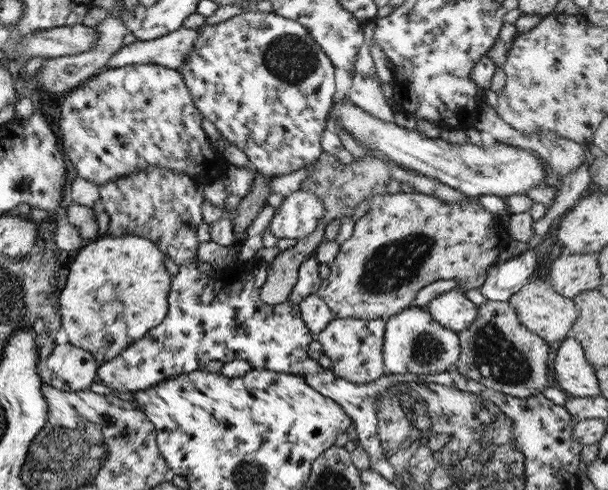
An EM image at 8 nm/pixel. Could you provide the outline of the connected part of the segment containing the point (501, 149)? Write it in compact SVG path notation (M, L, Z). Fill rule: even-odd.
M347 97L332 104L328 115L330 120L343 127L344 131L357 143L383 153L396 165L419 173L447 185L474 199L481 195L506 197L523 194L531 187L544 185L544 168L532 152L506 143L476 146L470 143L454 144L442 141L439 137L426 137L418 130L406 130L394 122L385 122L376 116L367 114Z

